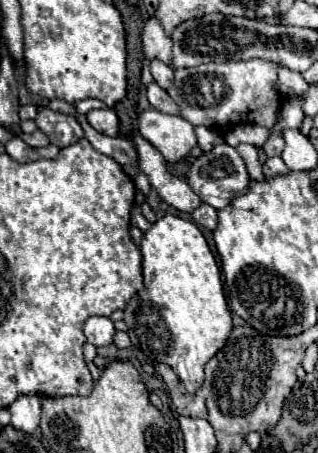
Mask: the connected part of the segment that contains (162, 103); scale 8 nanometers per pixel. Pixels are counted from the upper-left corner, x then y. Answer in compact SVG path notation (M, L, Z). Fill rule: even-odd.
M155 82L147 86L147 98L155 110L165 114L175 114L175 116L179 114L179 106L175 104L175 100L171 100L171 96L167 96L167 92L161 90Z

